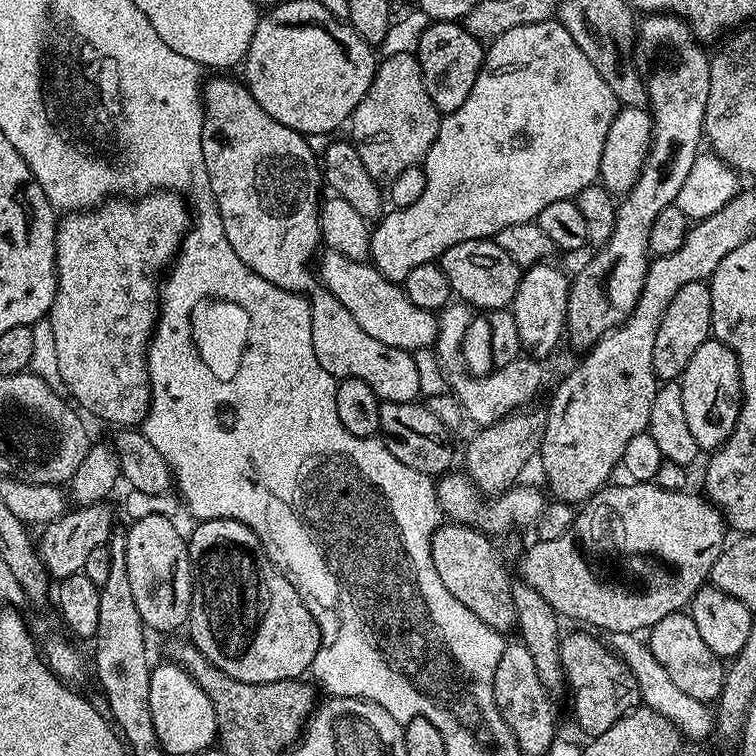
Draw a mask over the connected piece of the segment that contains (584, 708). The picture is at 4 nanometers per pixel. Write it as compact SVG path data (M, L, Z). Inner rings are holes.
M580 630L584 632L572 632L563 637L560 642L560 665L562 666L562 670L564 671L564 678L566 681L567 691L570 693L572 691L572 712L576 715L576 724L581 728L582 731L585 732L585 737L591 738L597 736L598 734L606 734L606 730L610 730L610 726L614 726L614 722L618 722L623 718L625 714L632 711L633 708L637 707L641 703L640 699L640 691L638 690L638 682L634 678L634 674L630 674L630 670L624 664L624 661L620 659L619 656L616 655L615 652L612 651L611 648L608 647L607 643L603 639L595 640L594 637L591 636L593 633L588 630Z

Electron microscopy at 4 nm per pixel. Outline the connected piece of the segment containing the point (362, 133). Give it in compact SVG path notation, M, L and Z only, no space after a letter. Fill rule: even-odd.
M410 53L385 55L377 63L376 73L370 82L370 90L362 98L362 102L354 109L350 117L352 124L351 143L356 145L358 158L362 158L362 166L377 182L396 180L407 168L421 163L424 155L430 150L434 138L440 129L441 113L436 111L434 102L430 102L430 94L426 94L426 82L420 69L420 61Z

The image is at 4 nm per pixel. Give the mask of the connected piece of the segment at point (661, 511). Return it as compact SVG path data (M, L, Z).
M612 482L595 492L575 513L570 530L562 538L540 540L524 556L523 583L538 590L561 617L580 619L581 625L601 628L604 634L640 634L662 618L687 609L696 592L705 587L714 562L726 547L726 521L720 509L703 495L691 496L688 490L667 492L655 482L623 483Z

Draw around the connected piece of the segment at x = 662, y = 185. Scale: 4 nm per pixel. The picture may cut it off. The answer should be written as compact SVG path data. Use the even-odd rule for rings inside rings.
M648 14L639 21L636 30L636 43L634 45L636 68L639 70L641 77L646 78L646 84L649 89L661 88L660 96L653 95L650 100L650 111L652 113L652 144L648 148L646 162L642 166L639 178L637 178L632 189L630 189L623 199L619 201L616 210L614 230L610 234L608 243L603 245L603 247L597 251L600 253L598 253L597 256L594 257L593 260L577 274L576 277L574 275L571 277L570 287L568 290L568 309L566 310L566 318L568 319L568 323L566 325L566 340L569 340L574 347L580 348L579 350L593 348L595 344L607 334L607 332L620 327L620 325L626 322L626 318L630 318L630 314L634 310L634 306L642 294L642 286L644 285L644 279L648 273L648 266L650 263L648 235L650 234L650 226L654 226L654 218L658 218L658 214L661 210L675 205L678 194L681 193L682 186L685 185L685 179L689 177L690 166L694 164L697 153L701 151L702 146L700 146L700 140L702 144L702 137L704 136L704 111L706 110L706 98L710 98L710 56L709 53L706 54L702 49L700 49L700 44L701 41L694 33L692 33L691 26L688 25L686 20L680 19L679 16L673 16L671 14Z

